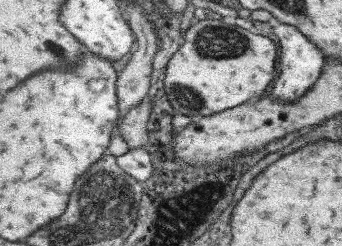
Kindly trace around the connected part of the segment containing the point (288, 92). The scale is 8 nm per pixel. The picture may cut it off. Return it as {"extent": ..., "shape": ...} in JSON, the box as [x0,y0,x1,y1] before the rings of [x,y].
{"extent":[269,23,323,102],"shape":[[[272,23],[272,32],[278,38],[278,76],[270,90],[269,96],[280,102],[296,102],[304,92],[308,91],[320,76],[323,55],[304,34],[298,32],[292,24]]]}

